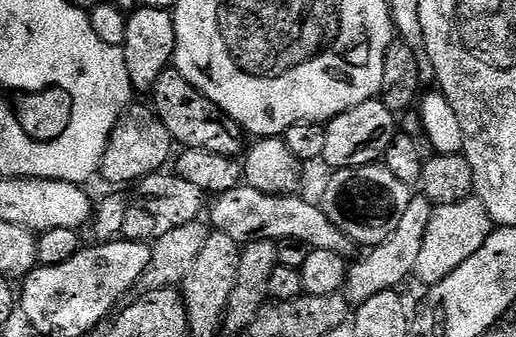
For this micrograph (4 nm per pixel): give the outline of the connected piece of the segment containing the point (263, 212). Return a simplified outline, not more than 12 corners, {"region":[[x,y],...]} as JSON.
{"region":[[241,183],[211,198],[213,230],[241,247],[298,239],[345,258],[319,204]]}

